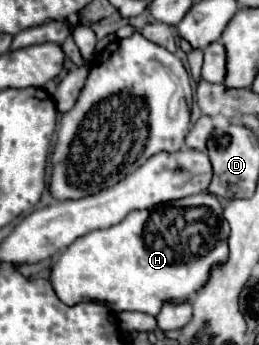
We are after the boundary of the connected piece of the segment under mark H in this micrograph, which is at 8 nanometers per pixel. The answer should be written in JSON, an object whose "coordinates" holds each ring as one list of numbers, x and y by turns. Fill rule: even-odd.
{"coordinates":[[211,192,187,196,187,208,169,202,169,204,159,204,151,210,135,210,127,214,123,222,111,228,93,230,77,238,63,254,59,254,59,258,55,258,51,284,57,296,65,304,93,300,93,302,107,304,113,312,137,310,137,312,157,316,163,304,189,300,195,292,199,292,207,284,211,276,211,268,227,262,229,234,221,232,221,216,223,216,223,204,221,200,211,196]]}

